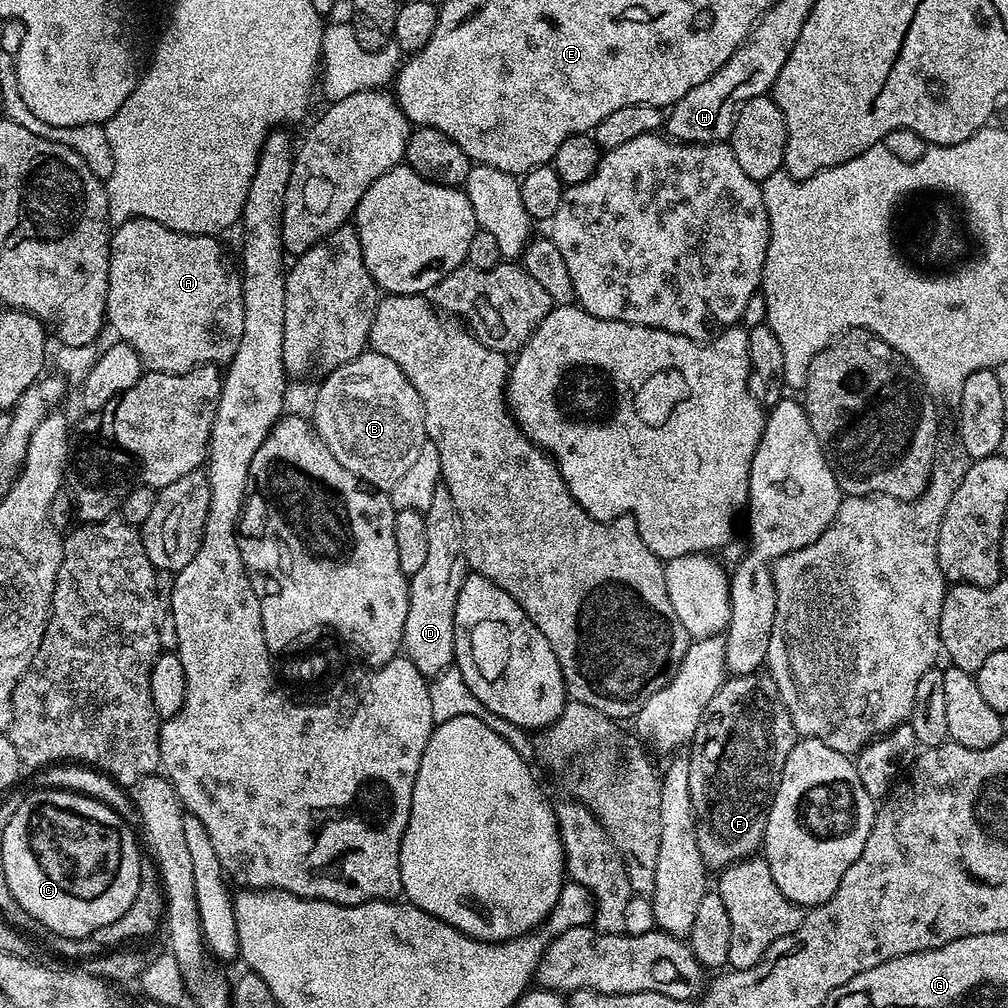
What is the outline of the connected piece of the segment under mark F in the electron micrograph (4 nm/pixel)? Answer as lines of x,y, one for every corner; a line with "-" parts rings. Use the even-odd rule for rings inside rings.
757,670
747,672
744,676
732,676
725,679
724,684
718,690
718,694
714,694
714,698
710,698
710,702
698,722
698,730
691,738
690,749
692,748
692,752
687,753
690,762
690,802
694,802
698,851
702,854
702,862
708,869
723,870
729,868
730,865
736,864
739,860
747,860
763,845
764,831
768,821
768,805
772,802
772,796
776,792
776,783
780,781
780,776
784,773
786,758
790,758
790,750
796,745
797,739
798,733
790,718
790,710
786,710
786,706
782,702
782,694
778,694
778,686
767,671

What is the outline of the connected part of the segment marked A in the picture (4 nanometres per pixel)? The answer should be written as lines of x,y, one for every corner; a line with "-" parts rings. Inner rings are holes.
136,216
124,224
117,225
111,233
109,244
111,246
110,270
108,271
107,310
105,317
110,328
119,335
123,343
130,345
140,356
140,363
149,372
188,372
192,368
203,364
227,365
234,358
238,350
238,342
242,338
244,325
244,285
242,276
235,267
224,261
224,248
221,241
214,236
195,236
182,234
178,230
170,230
145,216

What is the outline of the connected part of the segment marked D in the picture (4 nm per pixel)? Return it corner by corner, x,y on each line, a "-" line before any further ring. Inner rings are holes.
443,486
436,488
434,499
423,514
430,547
426,553
426,563
408,581
408,613
402,652
410,662
414,662
414,666
418,666
425,678
433,678
453,667
456,655
454,614
462,582
470,569
464,556
462,518
454,506
454,498
450,498
450,490

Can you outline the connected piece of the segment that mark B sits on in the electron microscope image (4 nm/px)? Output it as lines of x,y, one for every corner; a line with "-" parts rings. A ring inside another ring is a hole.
371,350
327,373
323,380
311,416
315,431
346,470
377,490
391,490
429,440
418,390
398,362

